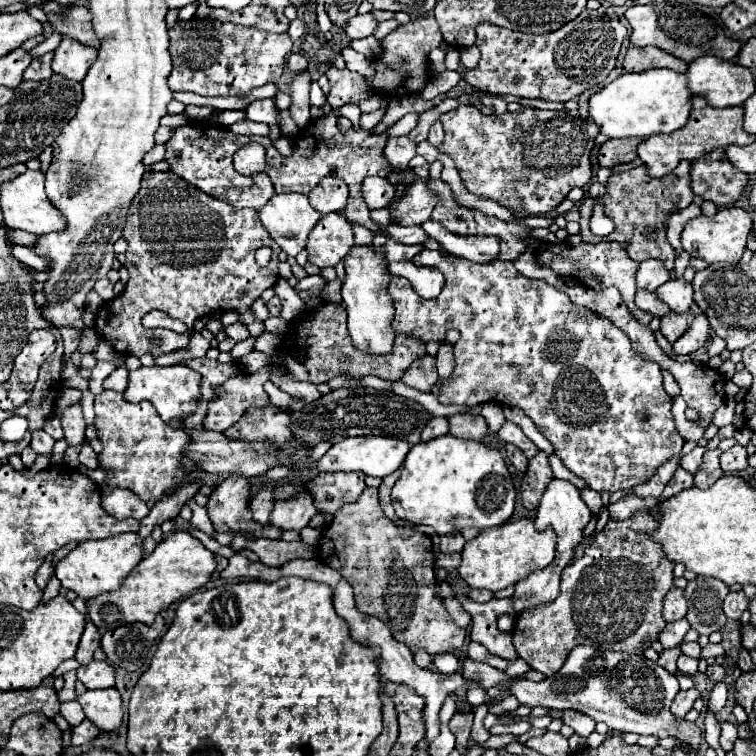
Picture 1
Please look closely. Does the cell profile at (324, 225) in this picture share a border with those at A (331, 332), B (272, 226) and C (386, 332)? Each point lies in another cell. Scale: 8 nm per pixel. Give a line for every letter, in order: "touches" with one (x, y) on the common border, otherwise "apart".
A: apart
B: touches (311, 230)
C: touches (348, 251)

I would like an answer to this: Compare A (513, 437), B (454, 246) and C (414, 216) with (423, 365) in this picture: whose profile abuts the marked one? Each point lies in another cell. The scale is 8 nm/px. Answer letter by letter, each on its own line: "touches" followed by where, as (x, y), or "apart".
A: apart
B: apart
C: apart

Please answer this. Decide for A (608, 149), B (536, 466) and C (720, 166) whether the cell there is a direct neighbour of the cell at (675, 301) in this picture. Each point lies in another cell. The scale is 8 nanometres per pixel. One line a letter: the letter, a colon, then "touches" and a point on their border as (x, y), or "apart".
A: apart
B: apart
C: apart

